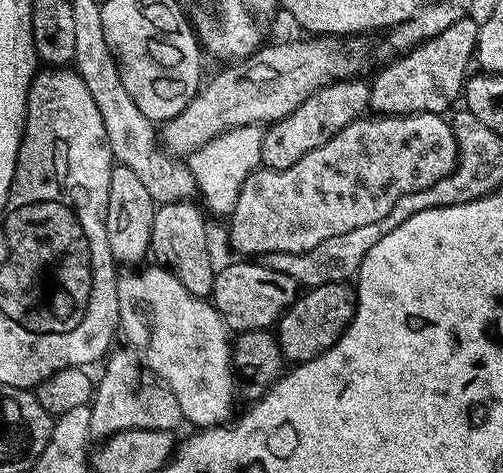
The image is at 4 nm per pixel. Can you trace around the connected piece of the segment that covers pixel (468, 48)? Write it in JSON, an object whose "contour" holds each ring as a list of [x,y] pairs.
{"contour":[[[467,16],[465,18],[461,18],[460,20],[456,20],[452,23],[448,28],[444,28],[444,32],[442,34],[438,34],[435,38],[429,38],[426,42],[422,42],[419,46],[413,46],[411,50],[399,53],[397,55],[398,58],[395,62],[390,62],[386,67],[383,68],[382,71],[379,72],[375,78],[372,78],[370,82],[370,110],[373,111],[375,115],[385,116],[387,114],[440,114],[445,115],[447,113],[446,109],[449,108],[450,105],[453,104],[454,101],[459,101],[460,95],[464,90],[464,83],[468,77],[468,71],[472,66],[472,59],[476,54],[476,47],[478,45],[478,27],[479,23],[477,21],[473,22],[473,17]]]}

